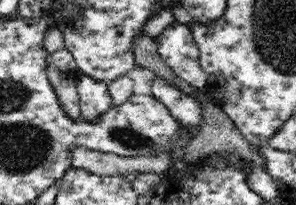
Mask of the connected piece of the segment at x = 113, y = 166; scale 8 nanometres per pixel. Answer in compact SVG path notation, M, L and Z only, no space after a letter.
M79 147L74 151L71 160L73 170L89 171L93 175L104 177L120 177L135 173L165 173L172 168L173 157L171 151L164 151L157 157L121 157L111 153L88 151L88 148Z

